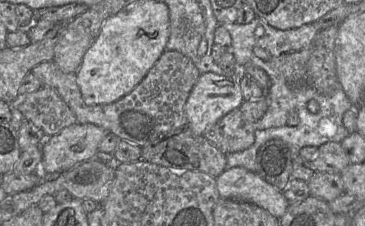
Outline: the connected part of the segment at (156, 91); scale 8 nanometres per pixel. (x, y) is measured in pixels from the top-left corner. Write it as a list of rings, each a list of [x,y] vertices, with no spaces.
[[[165,50],[144,79],[127,95],[104,105],[87,105],[83,100],[74,73],[64,73],[52,61],[36,65],[32,71],[43,83],[53,89],[70,107],[81,124],[94,124],[120,139],[144,147],[156,144],[186,127],[185,104],[201,73],[190,58],[178,51]]]

